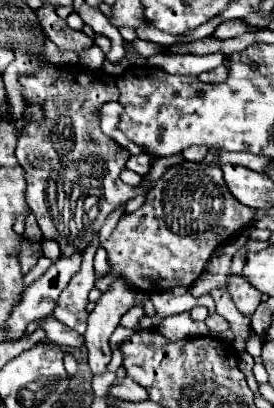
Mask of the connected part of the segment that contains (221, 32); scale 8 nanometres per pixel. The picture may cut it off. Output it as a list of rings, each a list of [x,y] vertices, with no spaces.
[[[229,20],[229,22],[219,24],[211,36],[217,38],[217,40],[227,40],[227,38],[241,36],[245,32],[247,32],[247,24],[245,22],[241,22],[241,20]]]

